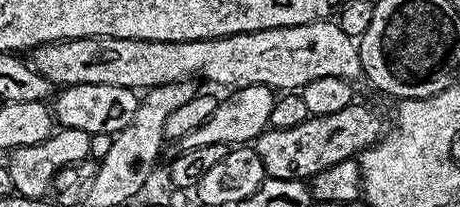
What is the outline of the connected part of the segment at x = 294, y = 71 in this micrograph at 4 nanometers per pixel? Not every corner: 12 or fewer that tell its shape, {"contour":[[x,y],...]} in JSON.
{"contour":[[333,18],[217,40],[56,40],[55,86],[134,90],[197,75],[230,89],[353,82],[358,41]]}

